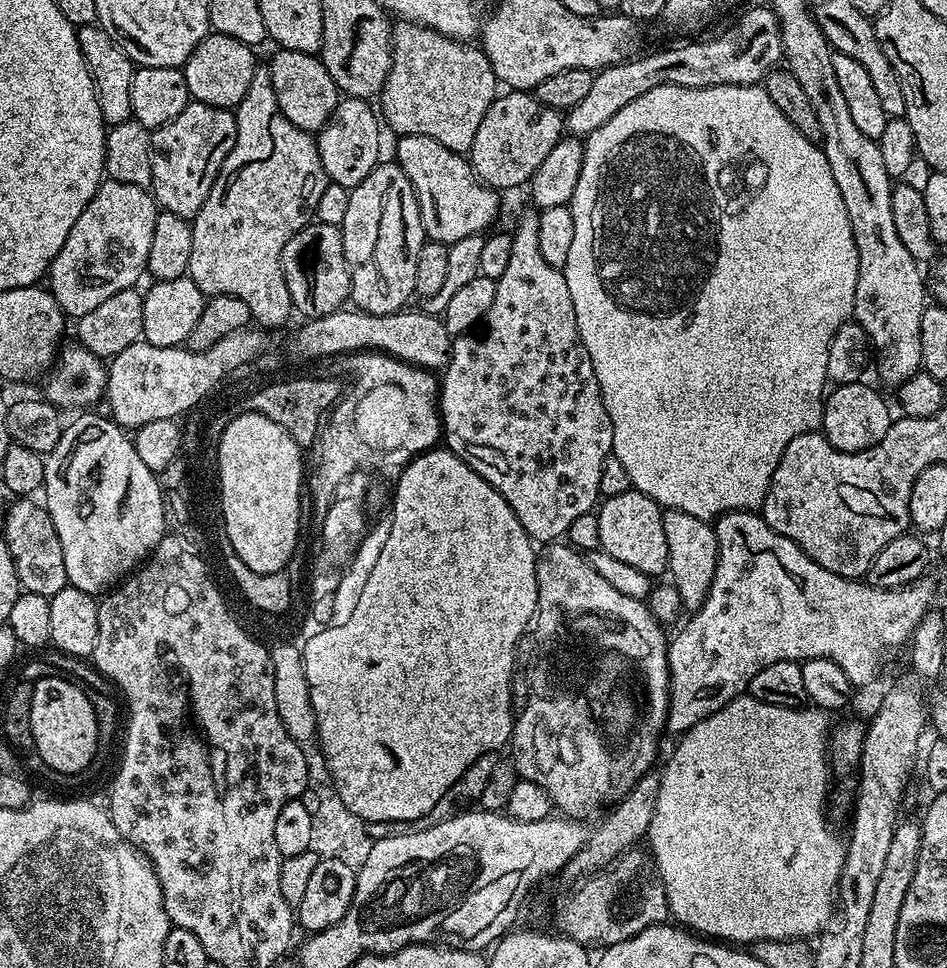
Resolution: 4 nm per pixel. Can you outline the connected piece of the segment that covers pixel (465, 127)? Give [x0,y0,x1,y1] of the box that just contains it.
[378,22,498,154]

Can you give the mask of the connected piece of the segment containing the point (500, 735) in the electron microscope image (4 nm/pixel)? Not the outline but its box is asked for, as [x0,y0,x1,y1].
[302,450,538,824]

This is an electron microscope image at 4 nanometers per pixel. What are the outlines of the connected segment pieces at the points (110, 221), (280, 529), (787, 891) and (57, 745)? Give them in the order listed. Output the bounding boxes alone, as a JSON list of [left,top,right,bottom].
[[50,179,158,317],[219,411,306,574],[646,694,845,946],[30,675,98,777]]

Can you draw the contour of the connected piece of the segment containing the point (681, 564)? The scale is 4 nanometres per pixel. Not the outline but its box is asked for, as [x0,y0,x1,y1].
[662,509,718,610]

